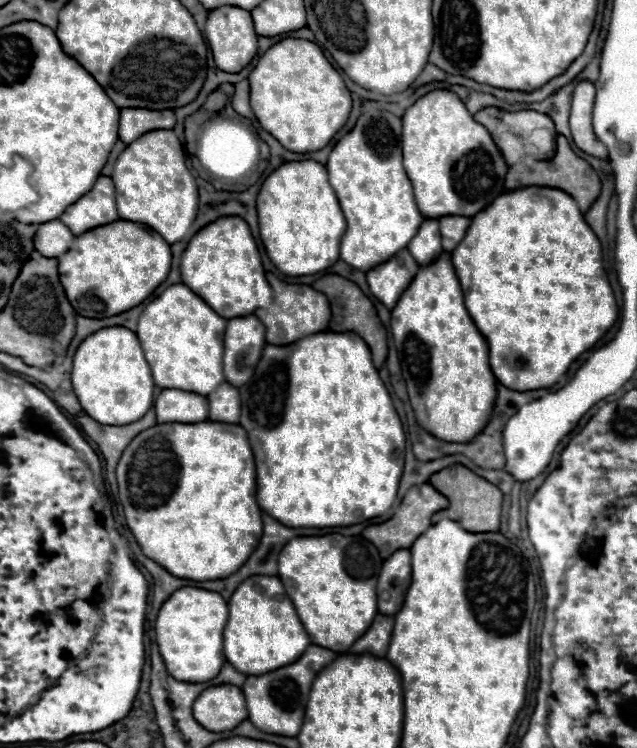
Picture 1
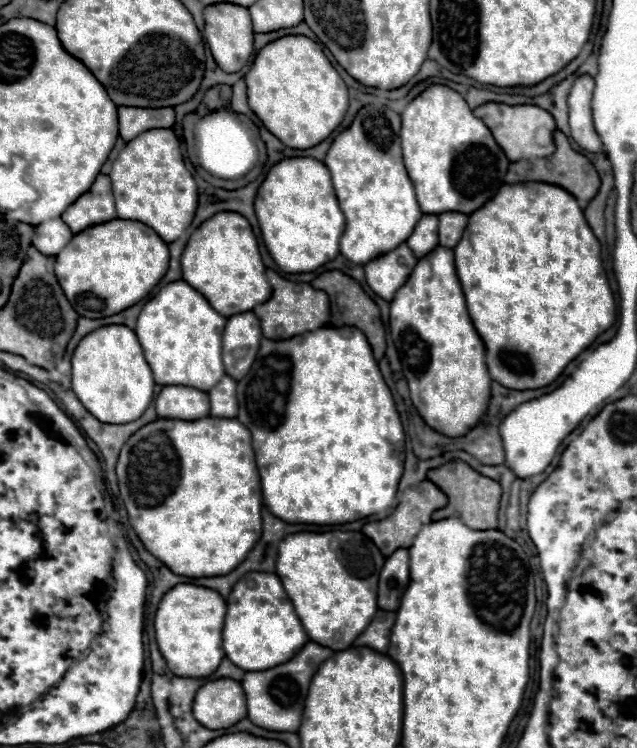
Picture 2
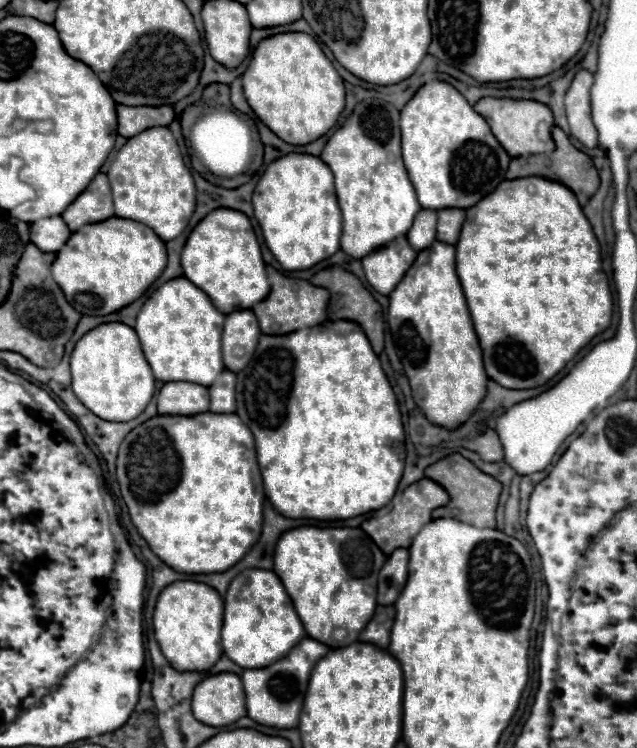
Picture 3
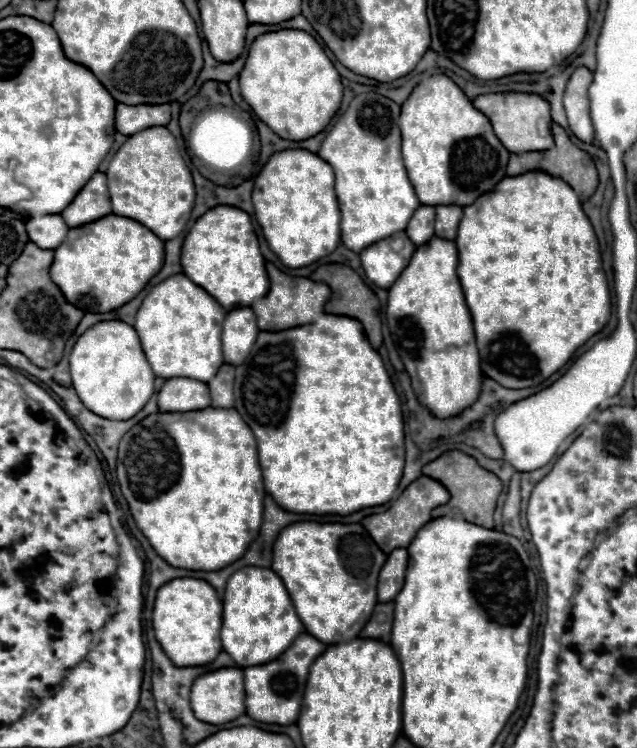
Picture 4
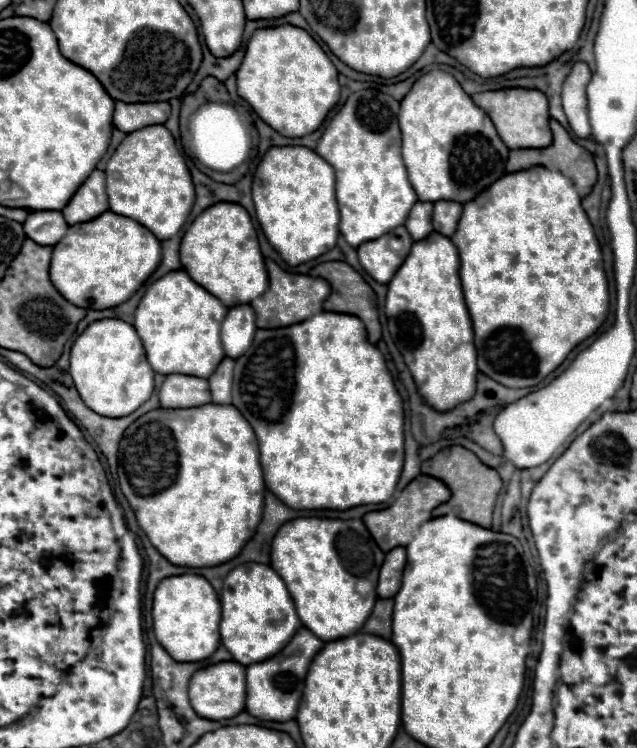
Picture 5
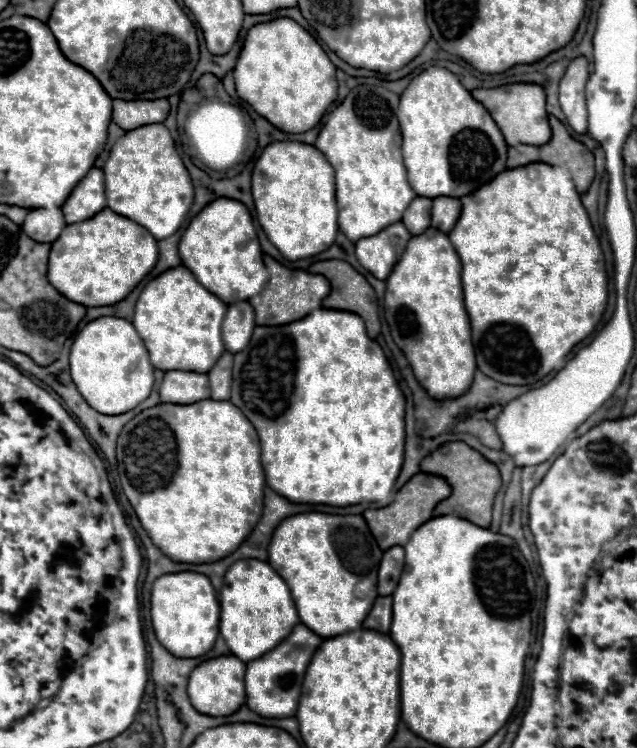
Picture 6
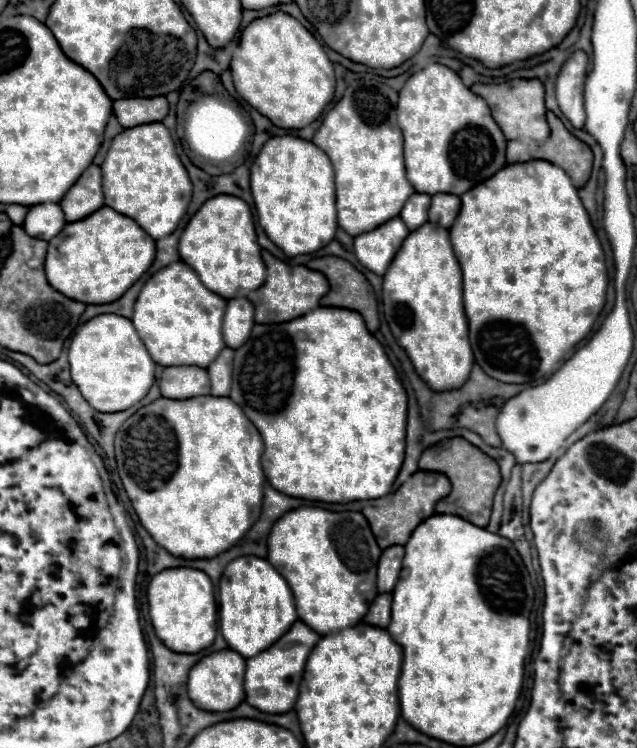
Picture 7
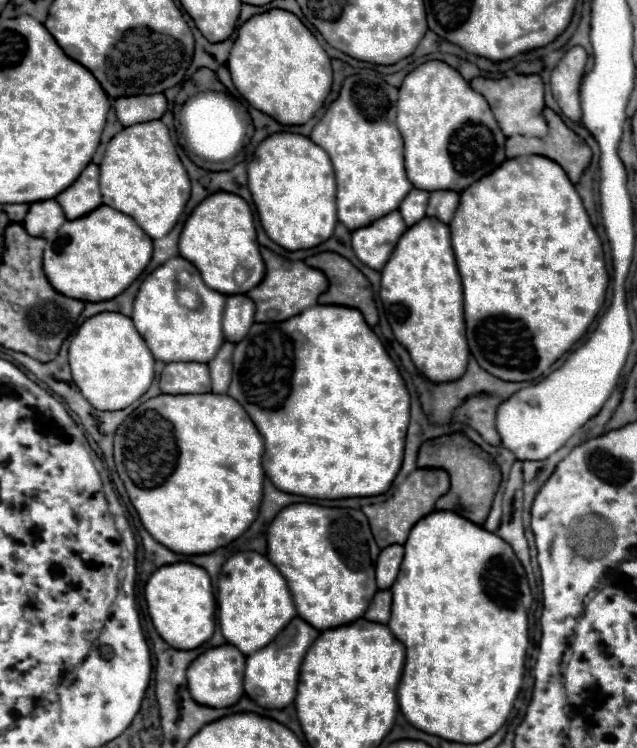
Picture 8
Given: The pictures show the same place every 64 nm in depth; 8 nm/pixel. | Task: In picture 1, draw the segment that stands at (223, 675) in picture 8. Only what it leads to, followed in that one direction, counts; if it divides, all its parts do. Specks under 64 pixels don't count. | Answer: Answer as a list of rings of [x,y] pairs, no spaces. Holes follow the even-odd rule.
[[[218,684],[200,692],[194,702],[194,718],[210,732],[224,732],[236,728],[246,720],[246,700],[242,690],[234,684]]]

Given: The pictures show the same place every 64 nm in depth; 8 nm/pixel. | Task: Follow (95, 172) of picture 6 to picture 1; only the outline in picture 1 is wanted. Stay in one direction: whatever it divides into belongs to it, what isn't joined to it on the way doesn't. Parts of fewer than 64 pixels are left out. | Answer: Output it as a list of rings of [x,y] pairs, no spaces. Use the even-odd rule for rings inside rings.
[[[98,176],[94,188],[86,192],[86,196],[70,204],[70,208],[66,208],[66,212],[62,212],[62,216],[58,218],[76,236],[90,228],[104,226],[108,222],[118,220],[114,182],[108,176]]]

